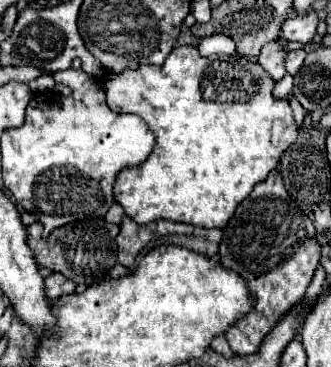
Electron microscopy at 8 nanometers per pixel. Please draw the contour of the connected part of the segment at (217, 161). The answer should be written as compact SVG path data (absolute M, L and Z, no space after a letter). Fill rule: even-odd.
M182 45L170 51L164 65L142 65L138 69L124 69L112 75L104 83L106 103L116 113L136 113L154 133L154 151L142 165L126 167L114 181L114 201L122 205L124 213L138 225L148 225L160 219L188 223L194 227L224 227L234 215L238 203L250 195L256 183L268 177L278 165L280 155L294 143L298 125L292 117L288 101L272 99L274 81L258 67L258 63L246 57L214 55L200 57L190 45ZM206 79L206 91L222 91L222 101L208 101L204 97L202 81Z

